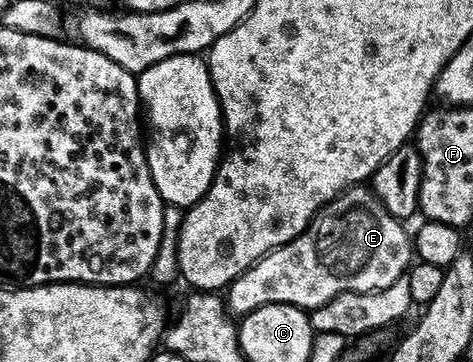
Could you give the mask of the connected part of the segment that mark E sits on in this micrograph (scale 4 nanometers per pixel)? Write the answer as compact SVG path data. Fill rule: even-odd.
M353 186L335 196L329 204L316 211L316 217L306 230L290 242L278 246L273 252L254 262L226 289L226 307L233 317L243 318L247 312L258 310L267 304L293 304L305 310L313 310L330 302L336 295L347 292L374 292L390 286L407 273L414 260L414 240L405 225L376 197L371 187Z

